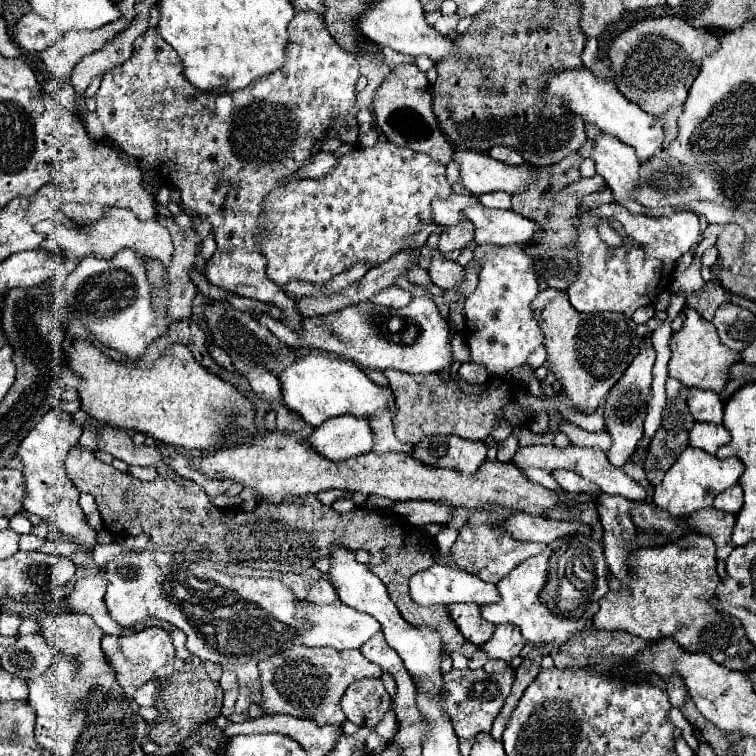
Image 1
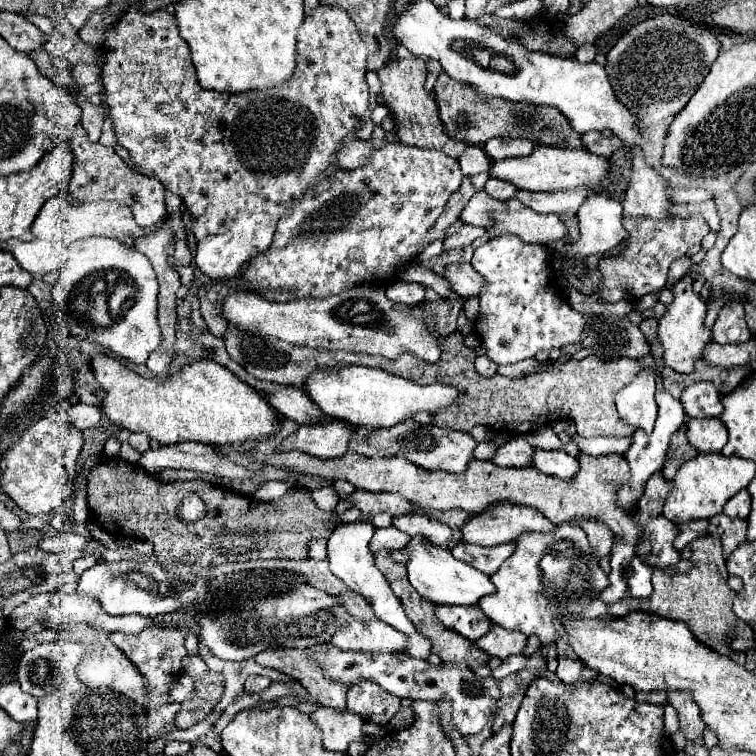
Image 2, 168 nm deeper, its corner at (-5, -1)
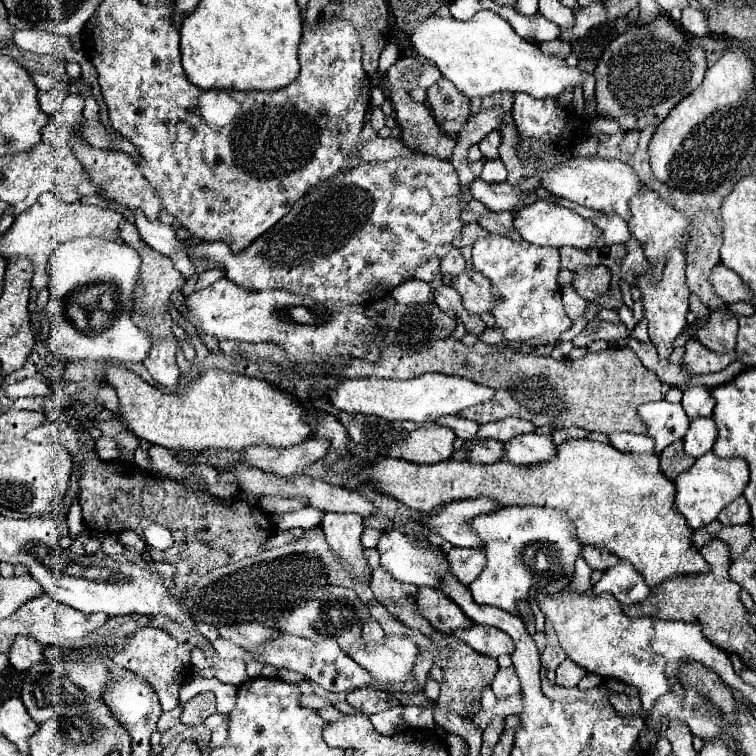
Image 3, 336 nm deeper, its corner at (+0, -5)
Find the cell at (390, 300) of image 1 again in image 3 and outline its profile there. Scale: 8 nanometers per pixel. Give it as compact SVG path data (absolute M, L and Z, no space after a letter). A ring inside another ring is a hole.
M412 278L412 280L396 286L392 290L392 296L396 298L398 304L422 304L432 296L432 290L426 282Z

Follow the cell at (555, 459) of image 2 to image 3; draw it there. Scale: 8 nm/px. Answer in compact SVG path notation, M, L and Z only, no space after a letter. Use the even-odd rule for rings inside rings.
M522 434L504 444L506 460L518 466L536 466L540 462L550 462L556 456L556 444L552 436L542 434Z

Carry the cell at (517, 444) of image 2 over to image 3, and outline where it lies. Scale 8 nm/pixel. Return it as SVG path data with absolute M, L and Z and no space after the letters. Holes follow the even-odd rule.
M482 440L472 446L470 460L478 464L492 464L498 460L504 460L504 444L496 440Z

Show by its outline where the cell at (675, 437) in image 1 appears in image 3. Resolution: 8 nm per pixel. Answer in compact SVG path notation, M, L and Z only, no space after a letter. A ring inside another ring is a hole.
M682 440L672 442L662 454L660 454L660 470L668 480L674 480L678 474L688 470L694 464L694 458L684 454Z

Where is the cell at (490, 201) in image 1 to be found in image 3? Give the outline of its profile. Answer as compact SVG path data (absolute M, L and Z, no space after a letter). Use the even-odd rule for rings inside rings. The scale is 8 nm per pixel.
M486 160L480 178L484 182L488 182L488 184L500 184L500 182L504 182L506 180L506 168L504 168L502 160Z

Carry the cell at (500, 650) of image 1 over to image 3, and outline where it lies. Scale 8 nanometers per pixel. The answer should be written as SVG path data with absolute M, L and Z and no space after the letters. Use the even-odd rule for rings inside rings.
M476 624L470 630L456 630L454 636L460 638L462 642L466 642L472 650L476 650L480 654L488 654L492 658L514 652L514 640L498 628L488 628L488 626Z

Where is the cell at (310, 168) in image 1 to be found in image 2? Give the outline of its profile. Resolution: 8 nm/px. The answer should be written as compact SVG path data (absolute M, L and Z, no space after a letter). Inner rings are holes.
M351 140L341 148L341 154L337 154L337 160L343 170L355 170L355 168L367 164L367 160L371 158L373 152L375 152L373 144L369 144L365 140Z

